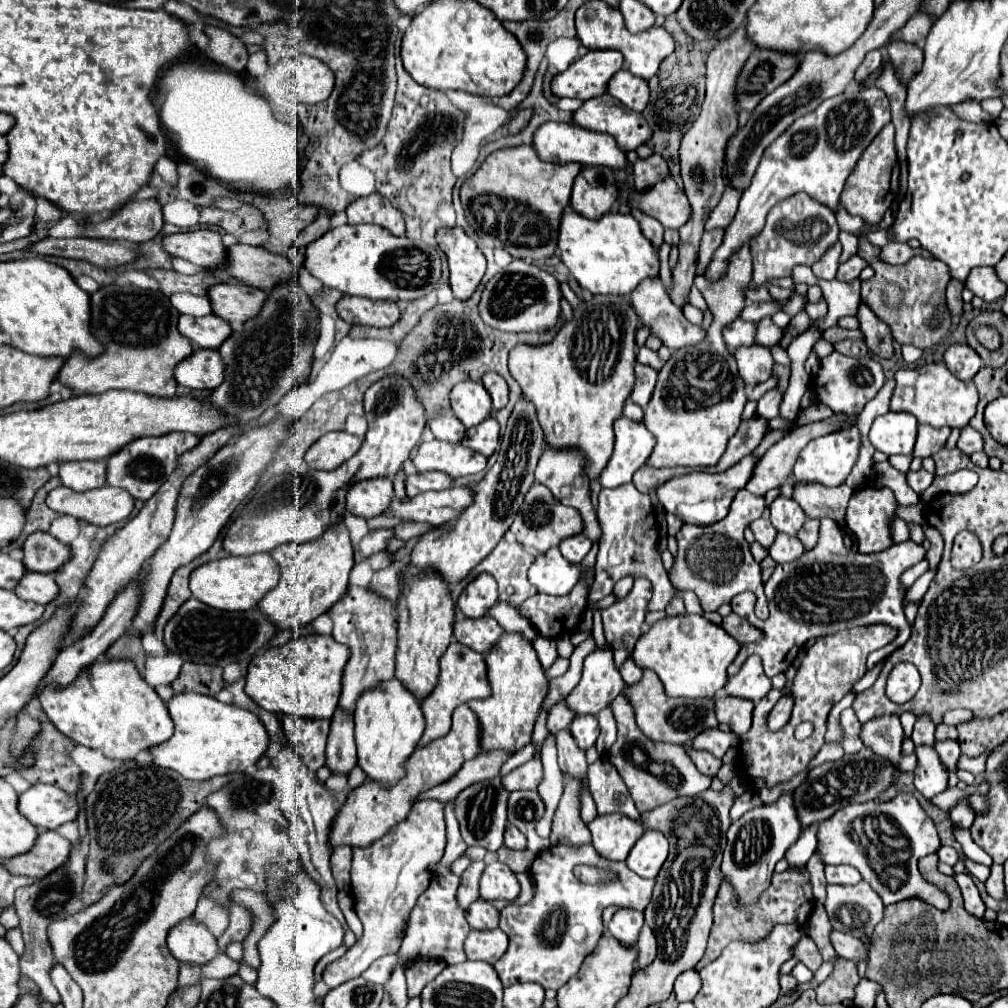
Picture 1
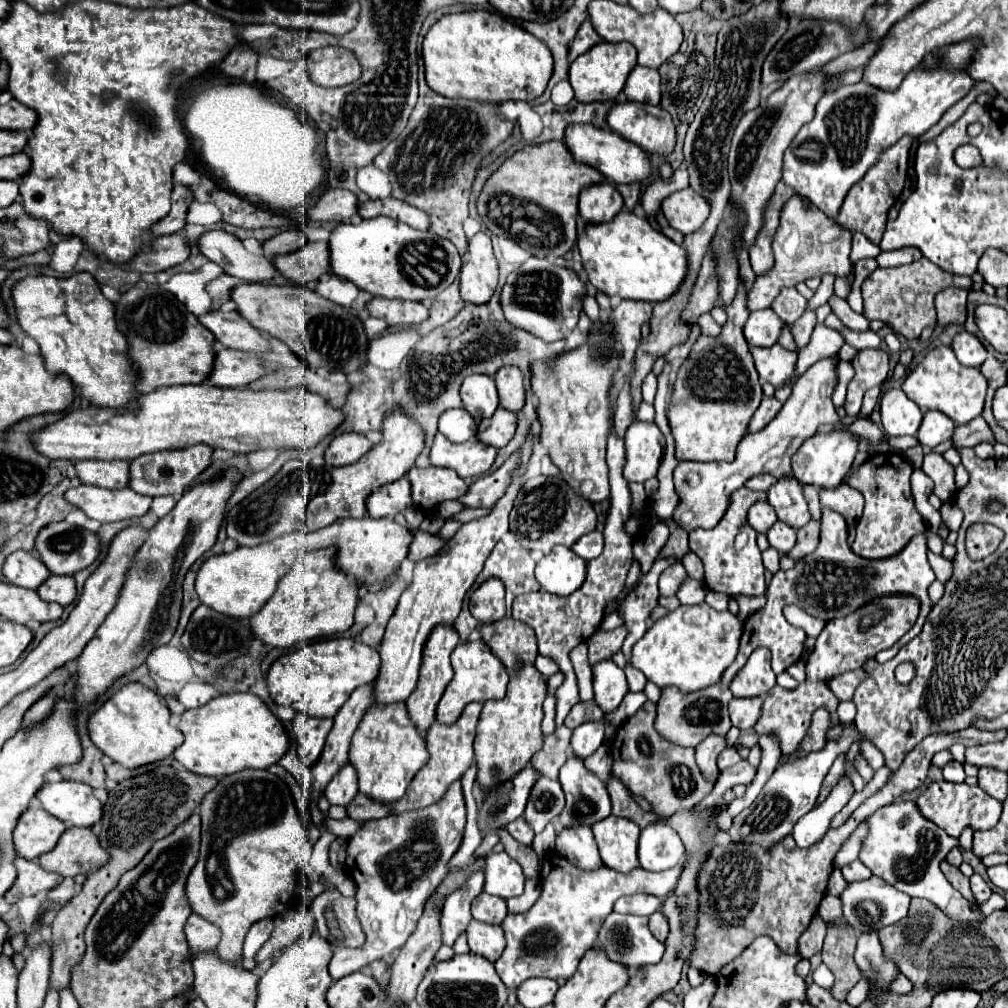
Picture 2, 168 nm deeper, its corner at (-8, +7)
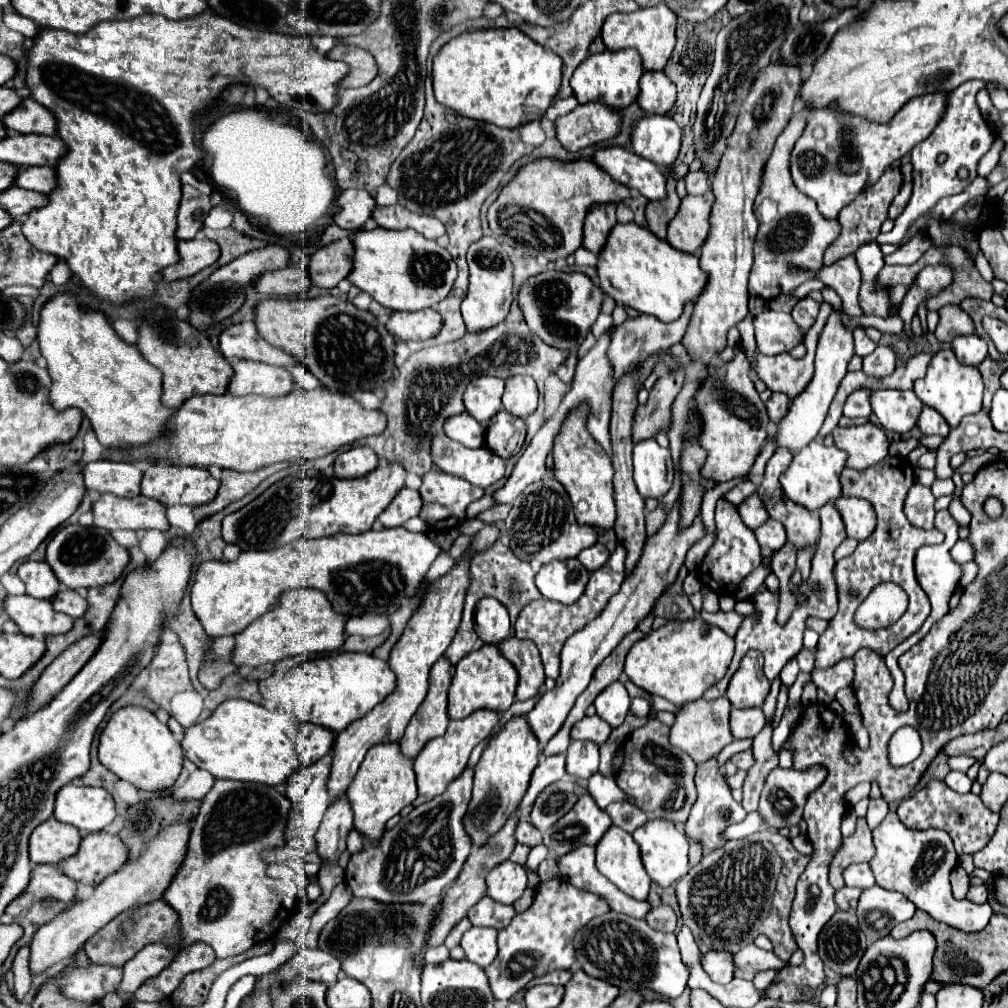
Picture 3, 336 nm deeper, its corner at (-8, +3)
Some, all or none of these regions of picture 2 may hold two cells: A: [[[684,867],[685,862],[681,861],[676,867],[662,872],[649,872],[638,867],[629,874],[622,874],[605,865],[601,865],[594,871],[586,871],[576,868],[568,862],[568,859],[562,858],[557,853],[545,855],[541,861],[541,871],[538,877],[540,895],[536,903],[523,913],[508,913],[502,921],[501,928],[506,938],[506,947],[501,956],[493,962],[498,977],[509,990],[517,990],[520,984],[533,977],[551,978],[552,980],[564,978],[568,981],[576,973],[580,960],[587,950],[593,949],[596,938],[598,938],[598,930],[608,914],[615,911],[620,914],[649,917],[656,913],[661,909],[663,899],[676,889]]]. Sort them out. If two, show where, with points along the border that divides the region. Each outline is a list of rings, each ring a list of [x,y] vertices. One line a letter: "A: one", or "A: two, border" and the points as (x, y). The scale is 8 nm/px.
A: two, border (662, 899), (653, 894), (637, 893), (623, 895), (614, 904), (613, 910)

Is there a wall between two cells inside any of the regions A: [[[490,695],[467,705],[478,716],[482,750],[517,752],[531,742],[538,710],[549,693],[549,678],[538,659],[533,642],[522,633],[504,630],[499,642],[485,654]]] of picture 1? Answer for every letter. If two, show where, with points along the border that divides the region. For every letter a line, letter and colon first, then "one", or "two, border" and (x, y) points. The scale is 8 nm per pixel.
A: one

